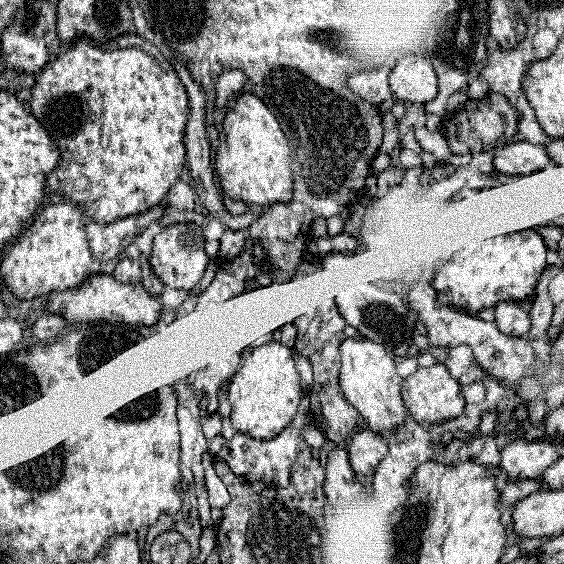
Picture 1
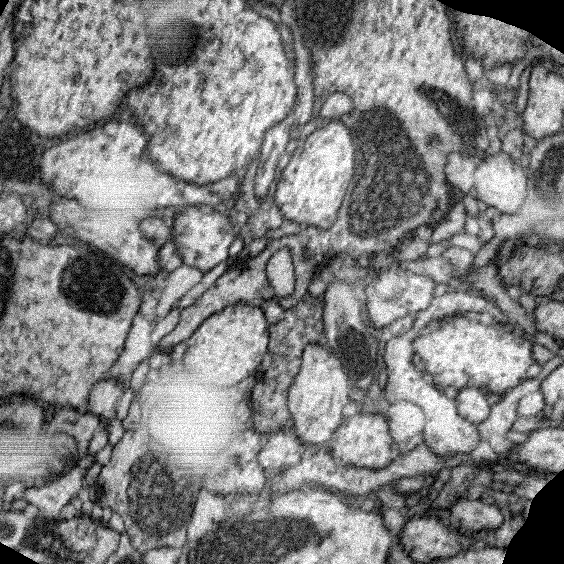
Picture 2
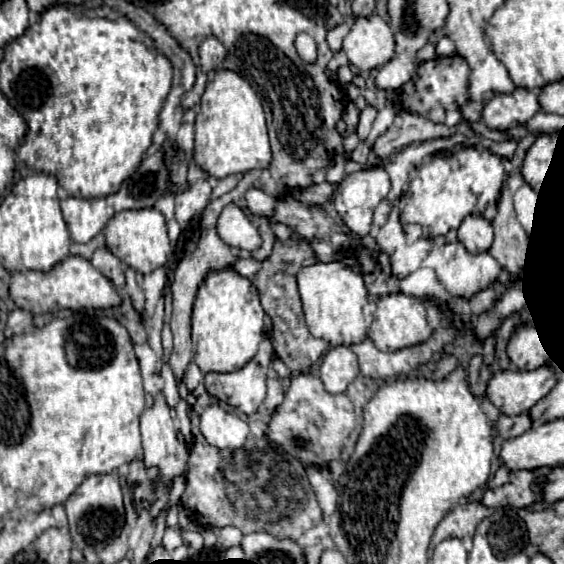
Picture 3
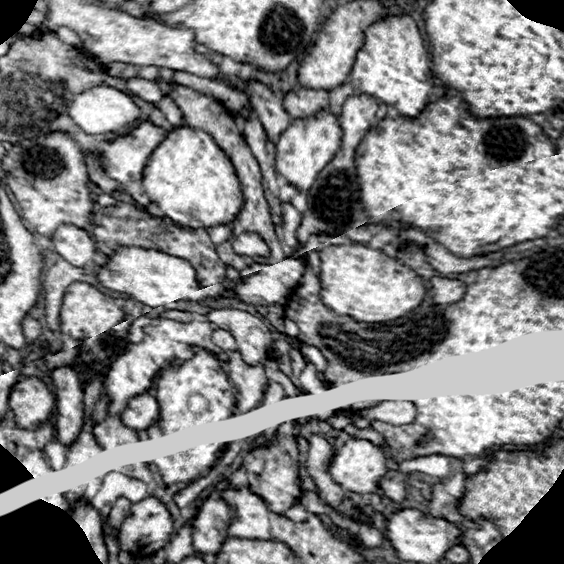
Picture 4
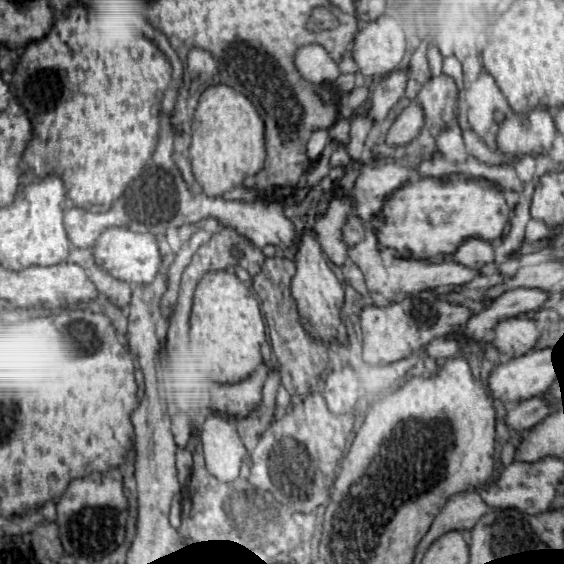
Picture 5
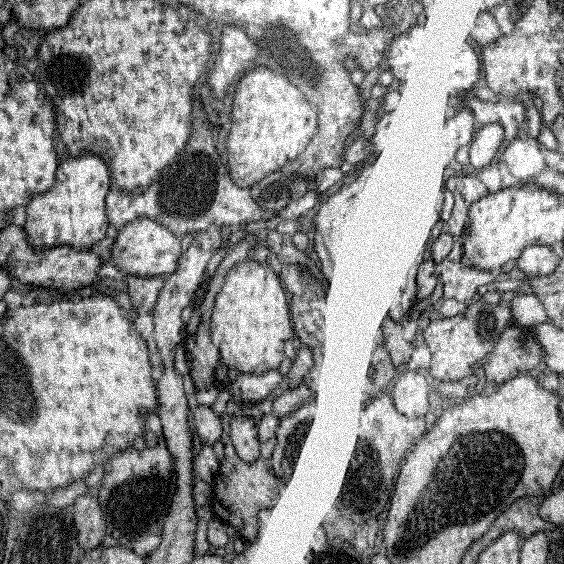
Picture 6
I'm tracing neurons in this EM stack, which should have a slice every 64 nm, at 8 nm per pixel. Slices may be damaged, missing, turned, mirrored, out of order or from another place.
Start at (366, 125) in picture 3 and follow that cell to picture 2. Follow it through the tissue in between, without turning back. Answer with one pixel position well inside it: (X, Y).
(471, 243)

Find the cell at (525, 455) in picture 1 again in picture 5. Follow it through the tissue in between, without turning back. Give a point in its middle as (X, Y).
(528, 377)

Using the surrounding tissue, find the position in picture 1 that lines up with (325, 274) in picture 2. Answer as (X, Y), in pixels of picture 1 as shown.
(312, 245)

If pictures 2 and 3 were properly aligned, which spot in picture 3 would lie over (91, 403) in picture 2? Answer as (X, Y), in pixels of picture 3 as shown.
(147, 450)

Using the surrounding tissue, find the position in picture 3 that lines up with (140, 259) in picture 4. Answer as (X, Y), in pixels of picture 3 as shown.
(318, 310)

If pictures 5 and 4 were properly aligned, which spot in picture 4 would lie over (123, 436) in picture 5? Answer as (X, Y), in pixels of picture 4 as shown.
(179, 17)

